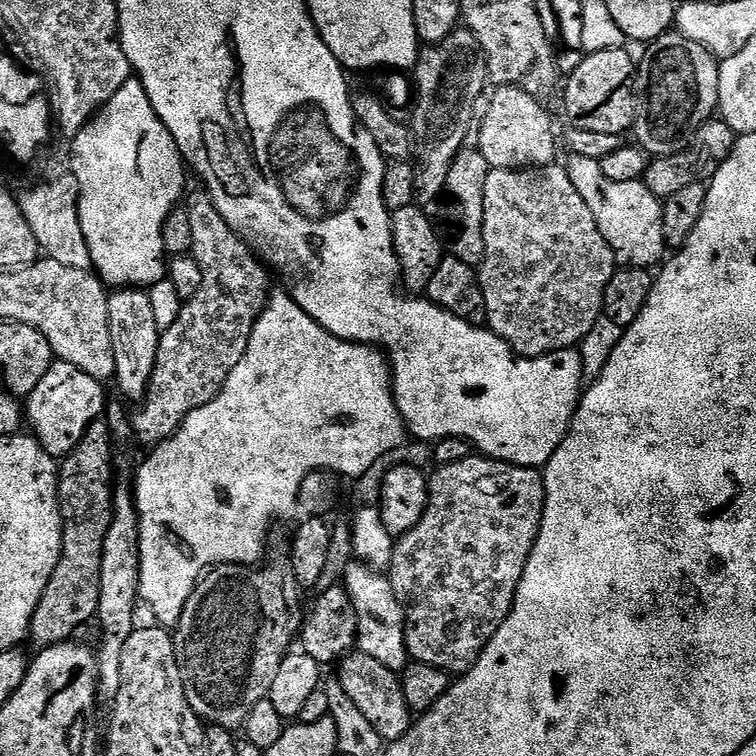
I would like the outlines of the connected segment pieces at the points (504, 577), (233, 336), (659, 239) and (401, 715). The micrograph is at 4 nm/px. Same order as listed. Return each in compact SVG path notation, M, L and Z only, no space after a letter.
M470 454L467 458L465 458L462 462L454 462L450 466L439 466L435 469L436 473L431 473L429 482L428 482L428 505L426 506L426 510L422 514L422 518L418 522L418 526L414 526L407 532L406 535L399 537L392 545L392 561L387 566L386 575L388 581L390 582L390 586L394 590L394 594L398 598L398 602L402 606L402 610L404 611L404 641L406 642L406 646L408 647L409 657L417 664L425 664L426 666L434 666L435 668L440 668L442 671L449 674L463 674L468 671L469 668L472 667L472 664L478 657L480 656L480 651L488 645L490 642L490 638L496 633L498 630L498 626L502 623L502 621L506 618L506 614L510 614L510 610L512 609L512 603L514 602L514 598L516 597L516 591L518 590L518 582L522 578L522 574L524 573L524 567L526 566L526 562L530 558L530 550L534 546L534 542L536 541L536 535L540 532L540 523L542 522L542 514L544 513L544 478L543 475L537 469L534 468L523 468L522 466L518 466L517 464L507 464L506 462L502 462L501 460L490 460L486 456L481 456L479 454Z
M191 192L186 196L186 210L190 214L190 231L194 238L190 255L198 262L198 270L202 270L202 286L198 286L189 300L183 301L177 321L161 331L158 356L154 362L154 372L150 374L148 389L143 400L139 401L137 408L140 409L131 413L132 435L137 441L140 439L142 443L148 444L147 446L155 446L170 439L190 413L206 406L206 402L220 393L230 370L234 370L234 366L242 362L242 354L246 354L256 319L264 312L270 295L269 269L244 243L243 238L224 221L222 214L218 214L207 192Z
M569 155L567 159L570 182L574 182L574 190L582 194L582 202L590 206L590 214L594 214L594 222L598 222L598 230L602 230L602 238L606 238L617 265L620 268L647 269L651 269L652 264L659 265L666 253L662 230L664 205L661 197L644 180L610 182L610 178L602 174L600 161L594 158Z
M359 650L353 651L339 661L337 670L336 678L345 695L350 698L354 707L362 713L370 726L376 730L381 741L392 743L400 740L409 731L414 720L406 706L405 696L399 690L399 681L394 672L382 666L382 662L378 662L376 658L371 658Z

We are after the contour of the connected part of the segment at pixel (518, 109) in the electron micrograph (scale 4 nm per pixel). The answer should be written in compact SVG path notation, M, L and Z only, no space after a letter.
M499 85L495 94L487 103L486 118L483 119L482 130L476 141L476 147L488 164L489 169L514 169L544 167L555 161L556 142L552 132L552 124L547 112L542 108L540 100L516 87Z

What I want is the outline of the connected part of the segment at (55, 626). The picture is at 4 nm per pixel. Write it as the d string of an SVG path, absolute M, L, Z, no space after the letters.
M101 418L89 426L86 434L82 434L82 442L69 456L63 457L58 468L56 481L56 497L60 499L62 514L62 554L58 558L58 566L54 566L54 574L50 574L50 582L46 582L46 590L42 590L42 598L32 615L28 627L30 640L36 643L37 649L49 648L73 639L72 636L83 624L92 624L98 610L98 582L102 574L102 542L106 542L106 530L110 530L112 521L112 494L114 491L114 441L108 428L107 419Z

